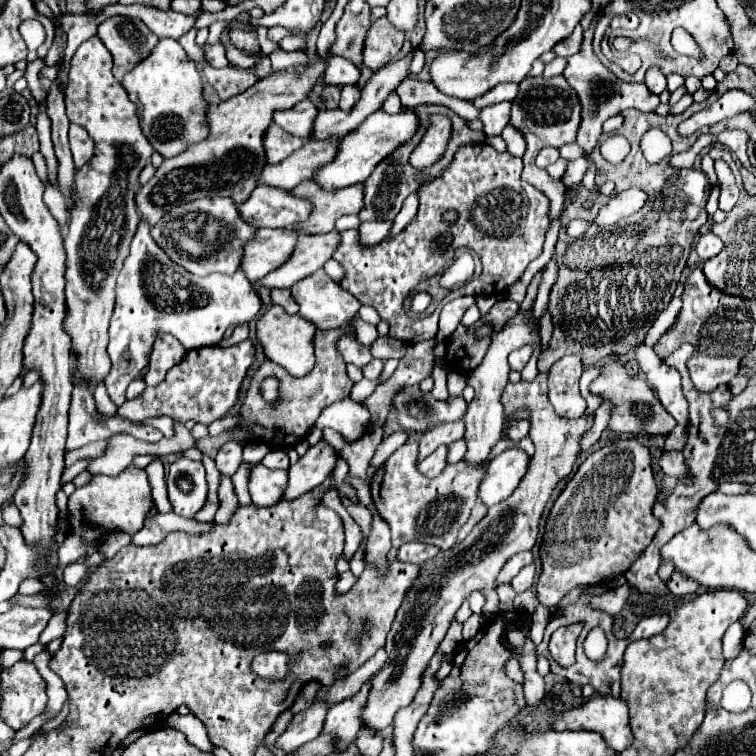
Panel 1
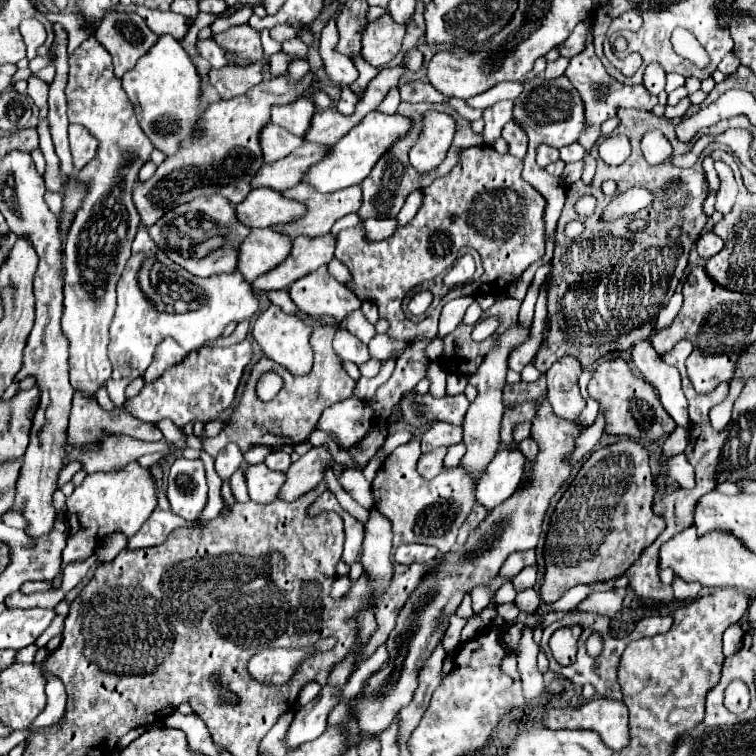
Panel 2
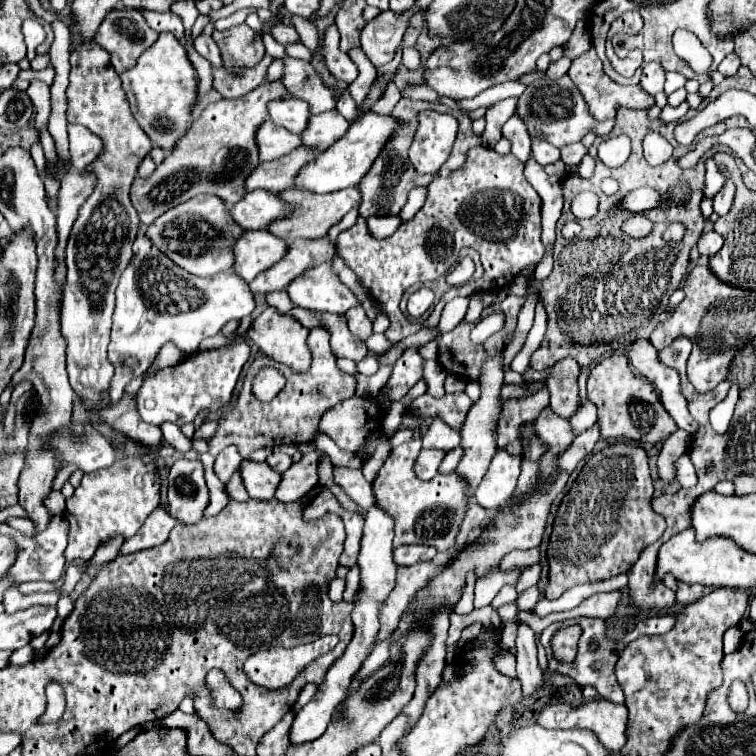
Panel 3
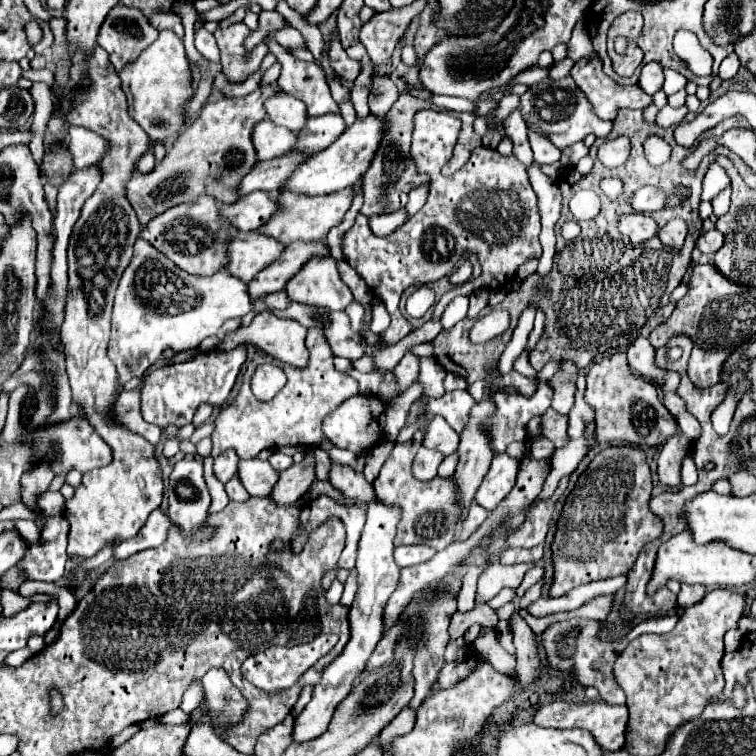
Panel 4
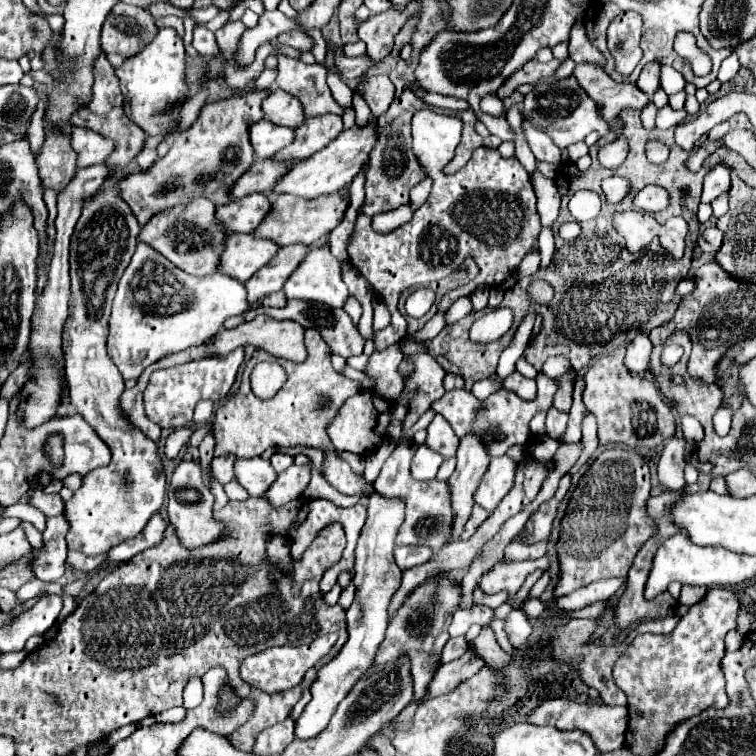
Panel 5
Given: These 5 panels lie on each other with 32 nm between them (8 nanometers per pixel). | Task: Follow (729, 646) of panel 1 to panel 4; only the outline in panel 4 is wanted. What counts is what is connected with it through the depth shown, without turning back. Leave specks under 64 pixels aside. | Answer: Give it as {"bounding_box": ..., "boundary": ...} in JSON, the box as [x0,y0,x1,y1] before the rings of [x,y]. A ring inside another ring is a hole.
{"bounding_box":[724,628,742,652],"boundary":[[[734,628],[734,630],[728,630],[728,632],[726,632],[726,636],[724,636],[726,652],[734,652],[734,650],[738,650],[740,642],[742,642],[742,632],[740,632],[738,628]]]}

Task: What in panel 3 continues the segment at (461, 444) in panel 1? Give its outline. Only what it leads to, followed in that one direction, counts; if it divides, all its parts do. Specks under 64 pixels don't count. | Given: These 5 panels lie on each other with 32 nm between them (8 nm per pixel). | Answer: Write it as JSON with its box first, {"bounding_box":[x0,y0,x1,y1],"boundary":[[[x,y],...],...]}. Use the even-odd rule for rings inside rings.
{"bounding_box":[440,446,462,472],"boundary":[[[460,446],[454,448],[454,450],[450,450],[450,452],[446,454],[446,458],[442,460],[442,470],[440,470],[440,472],[452,472],[452,470],[458,466],[460,458],[462,458],[462,448],[460,448]]]}

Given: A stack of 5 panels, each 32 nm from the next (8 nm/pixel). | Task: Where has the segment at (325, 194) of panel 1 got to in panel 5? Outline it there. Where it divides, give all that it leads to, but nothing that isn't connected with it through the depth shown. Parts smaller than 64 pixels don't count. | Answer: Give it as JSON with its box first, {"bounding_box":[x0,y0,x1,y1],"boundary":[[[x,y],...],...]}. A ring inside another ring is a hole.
{"bounding_box":[254,192,350,246],"boundary":[[[334,192],[330,196],[318,196],[312,200],[292,196],[292,194],[278,194],[274,200],[274,210],[268,214],[266,222],[258,226],[254,236],[270,238],[278,242],[278,246],[288,246],[294,242],[302,242],[308,246],[318,244],[326,238],[326,234],[332,228],[336,228],[342,222],[342,214],[348,210],[348,206],[350,206],[350,200],[344,198],[340,192]]]}

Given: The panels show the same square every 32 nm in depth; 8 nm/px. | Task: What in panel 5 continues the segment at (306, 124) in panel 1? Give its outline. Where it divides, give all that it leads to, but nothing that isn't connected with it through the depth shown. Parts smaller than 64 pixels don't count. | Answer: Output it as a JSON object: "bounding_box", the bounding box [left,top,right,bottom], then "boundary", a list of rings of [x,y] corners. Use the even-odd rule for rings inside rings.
{"bounding_box":[262,88,304,130],"boundary":[[[280,88],[272,90],[272,94],[262,102],[262,108],[266,112],[266,118],[278,126],[296,130],[304,124],[304,108],[300,100]]]}

